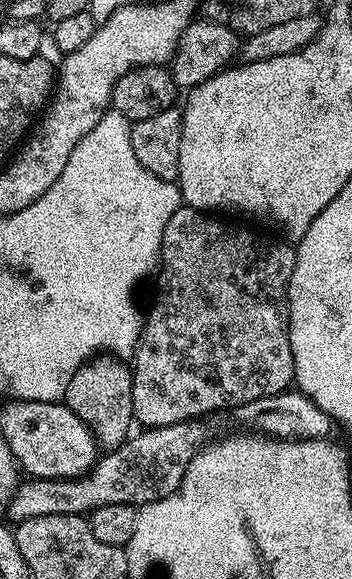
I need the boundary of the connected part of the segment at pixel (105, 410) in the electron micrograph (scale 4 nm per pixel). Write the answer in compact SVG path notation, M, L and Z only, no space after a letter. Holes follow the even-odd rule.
M96 358L84 364L70 378L64 391L63 403L78 418L82 418L85 426L92 431L97 445L101 449L111 450L119 448L129 439L134 428L132 415L132 372L129 365L116 358ZM129 431L129 432L128 432Z

